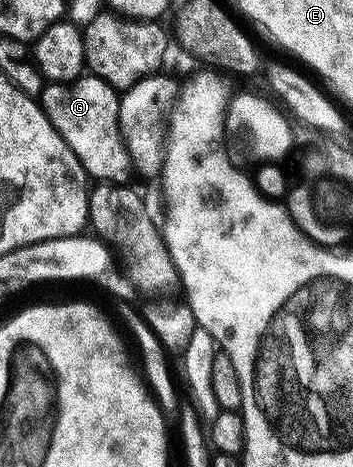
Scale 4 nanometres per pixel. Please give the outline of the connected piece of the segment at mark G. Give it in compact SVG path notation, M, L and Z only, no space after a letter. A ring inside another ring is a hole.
M85 73L73 83L48 83L38 96L38 102L50 125L58 129L62 141L74 149L84 172L102 183L123 183L133 178L132 158L120 132L118 113L120 95L97 75Z

